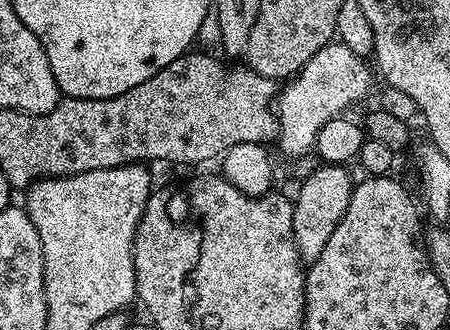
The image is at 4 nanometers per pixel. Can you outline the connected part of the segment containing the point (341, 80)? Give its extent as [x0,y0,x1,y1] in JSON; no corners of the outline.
[277,40,371,160]

